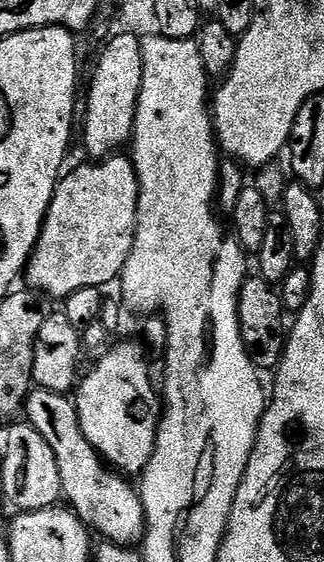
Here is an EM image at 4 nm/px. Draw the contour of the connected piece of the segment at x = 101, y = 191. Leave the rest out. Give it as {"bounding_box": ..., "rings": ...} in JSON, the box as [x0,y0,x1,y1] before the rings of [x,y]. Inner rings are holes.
{"bounding_box":[26,154,140,301],"rings":[[[127,154],[84,161],[81,167],[70,171],[56,185],[26,268],[27,286],[57,301],[78,290],[107,288],[107,283],[115,284],[119,280],[134,245],[138,217],[140,182]]]}

